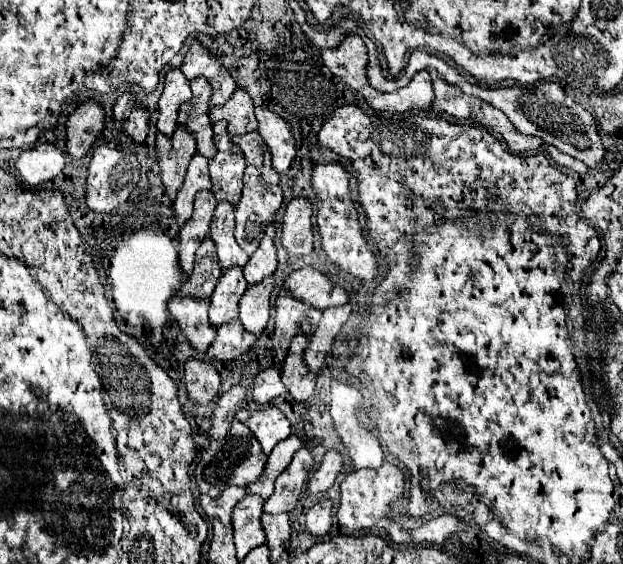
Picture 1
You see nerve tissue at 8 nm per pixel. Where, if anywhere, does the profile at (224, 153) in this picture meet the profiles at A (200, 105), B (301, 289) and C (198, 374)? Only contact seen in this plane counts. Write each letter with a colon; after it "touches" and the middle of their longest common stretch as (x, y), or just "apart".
A: touches (214, 141)
B: apart
C: apart

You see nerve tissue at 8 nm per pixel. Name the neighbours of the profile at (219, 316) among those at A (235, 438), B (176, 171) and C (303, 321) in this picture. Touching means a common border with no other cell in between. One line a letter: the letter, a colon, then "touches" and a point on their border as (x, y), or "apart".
A: apart
B: apart
C: apart

